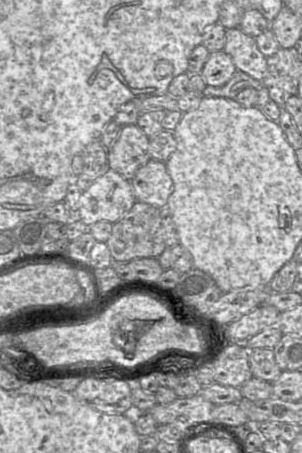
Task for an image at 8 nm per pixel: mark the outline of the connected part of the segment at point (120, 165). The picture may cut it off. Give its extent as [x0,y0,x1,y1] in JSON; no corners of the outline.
[107,124,151,181]

